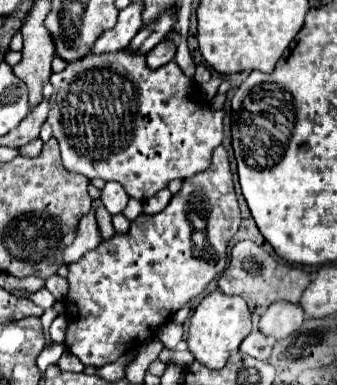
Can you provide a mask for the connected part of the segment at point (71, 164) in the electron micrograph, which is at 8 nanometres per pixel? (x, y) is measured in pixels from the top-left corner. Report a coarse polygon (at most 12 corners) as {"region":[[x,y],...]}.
{"region":[[127,50],[51,74],[63,166],[141,202],[205,170],[223,112]]}

